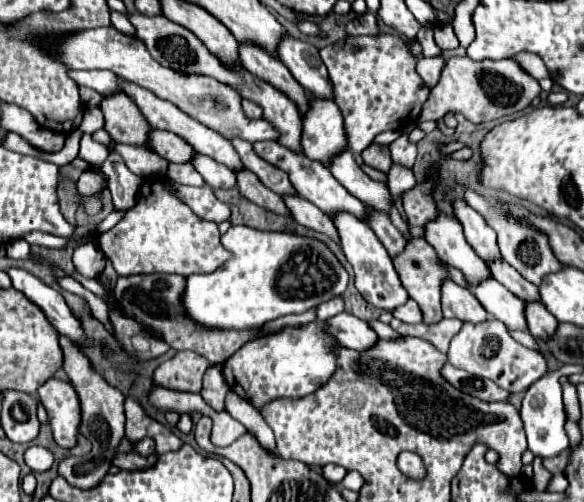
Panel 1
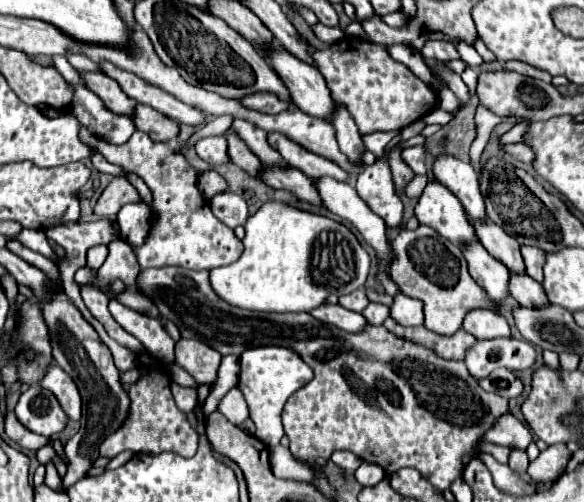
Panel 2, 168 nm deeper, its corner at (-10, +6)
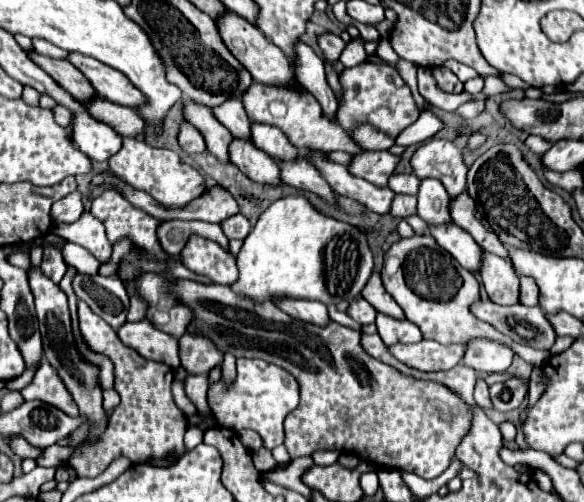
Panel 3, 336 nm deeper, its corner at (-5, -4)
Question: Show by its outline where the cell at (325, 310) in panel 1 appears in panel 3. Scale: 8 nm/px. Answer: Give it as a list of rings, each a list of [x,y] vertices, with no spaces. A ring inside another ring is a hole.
[[[363,298],[353,300],[349,304],[349,308],[347,308],[347,316],[351,316],[359,324],[371,324],[371,322],[375,322],[375,314],[377,314],[377,310],[367,300],[363,300]]]

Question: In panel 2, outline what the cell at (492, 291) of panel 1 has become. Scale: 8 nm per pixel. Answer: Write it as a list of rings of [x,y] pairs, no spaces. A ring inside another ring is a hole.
[[[478,240],[468,242],[462,252],[468,262],[472,278],[480,286],[484,286],[488,296],[492,300],[506,298],[508,296],[508,278],[510,278],[508,268],[500,260],[492,258]]]

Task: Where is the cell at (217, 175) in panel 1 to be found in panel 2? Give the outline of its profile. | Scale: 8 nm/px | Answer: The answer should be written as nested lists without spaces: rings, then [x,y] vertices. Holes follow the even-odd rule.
[[[208,136],[208,138],[200,138],[196,142],[196,152],[202,160],[206,160],[208,164],[216,166],[216,164],[224,164],[228,162],[228,152],[226,152],[226,138],[224,136]]]

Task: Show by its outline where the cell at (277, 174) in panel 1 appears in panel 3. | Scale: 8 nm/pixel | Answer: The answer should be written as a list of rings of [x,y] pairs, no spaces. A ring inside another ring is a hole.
[[[241,98],[227,100],[225,104],[213,108],[215,118],[239,140],[251,140],[251,120],[247,118]]]

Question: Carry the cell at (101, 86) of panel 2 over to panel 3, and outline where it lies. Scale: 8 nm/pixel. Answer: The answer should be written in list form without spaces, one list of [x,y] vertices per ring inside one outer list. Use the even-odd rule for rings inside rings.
[[[37,52],[31,54],[31,60],[35,64],[39,64],[49,76],[53,76],[53,80],[57,84],[61,84],[75,100],[79,100],[81,104],[87,102],[93,94],[97,96],[95,88],[91,88],[91,82],[69,62],[69,60],[53,60],[47,56],[41,56]]]

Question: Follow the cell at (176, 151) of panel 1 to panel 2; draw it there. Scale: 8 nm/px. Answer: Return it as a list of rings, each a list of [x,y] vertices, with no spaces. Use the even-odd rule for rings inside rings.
[[[136,104],[132,120],[134,120],[136,130],[146,132],[156,142],[168,142],[178,136],[178,124],[174,120],[170,120],[168,116],[156,112],[150,106]]]

